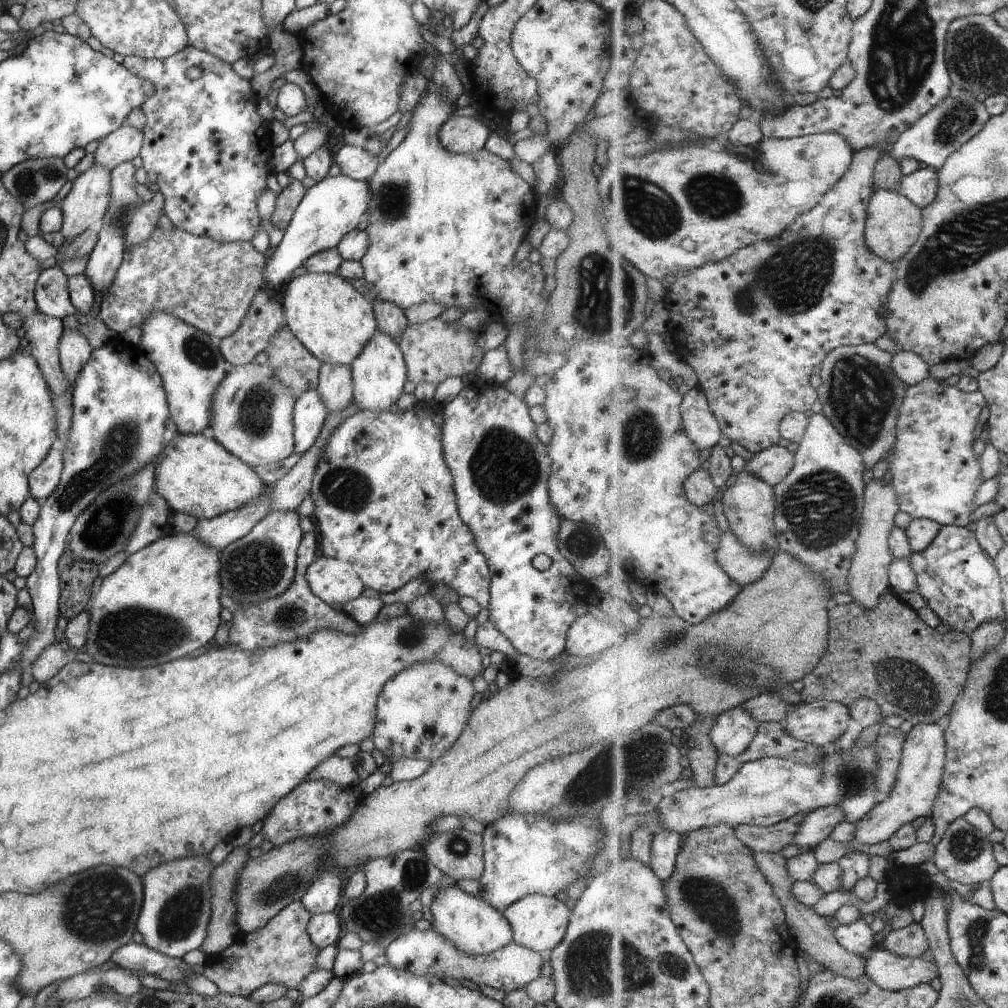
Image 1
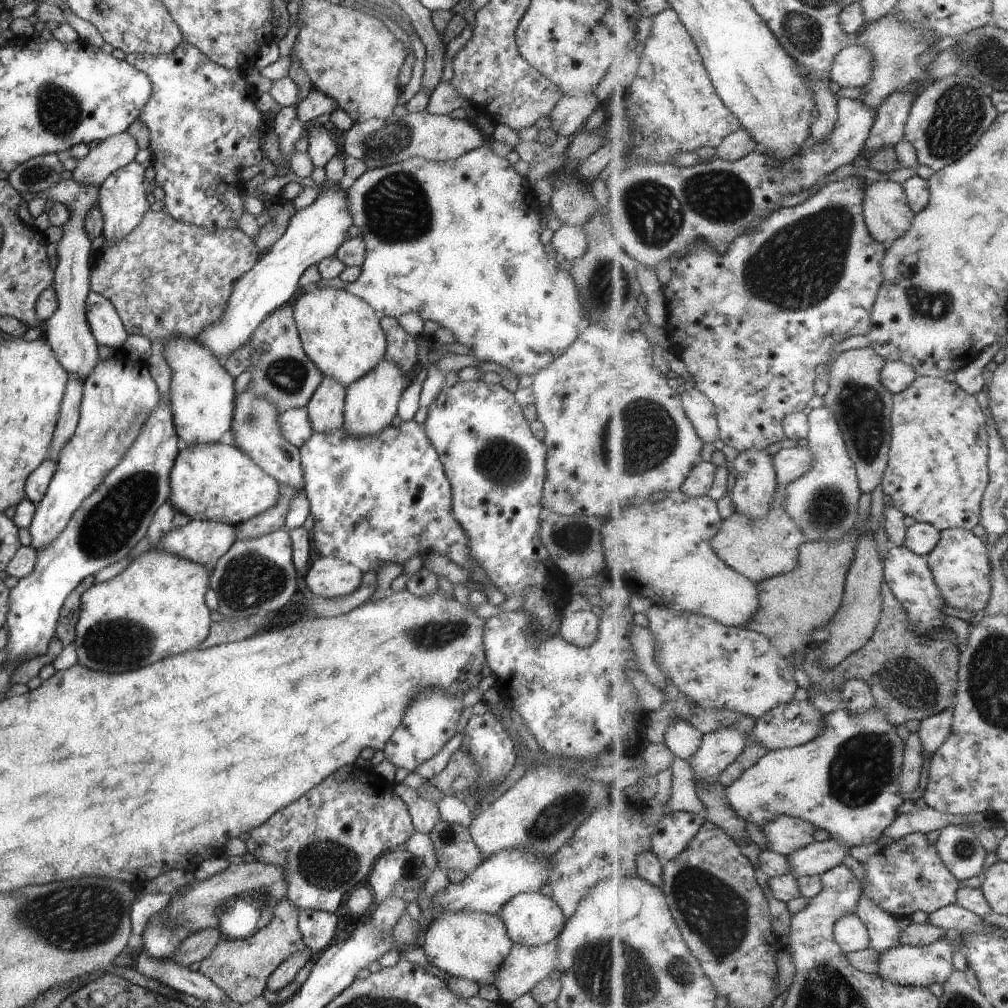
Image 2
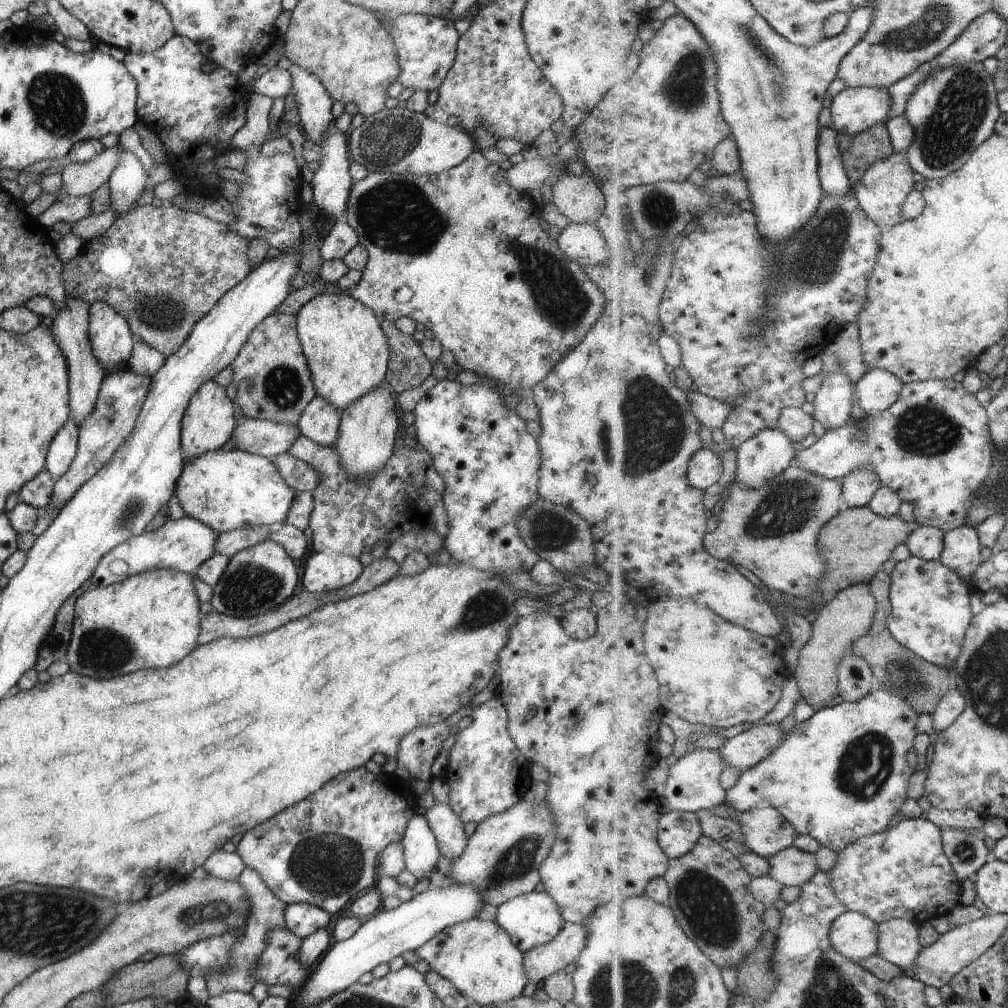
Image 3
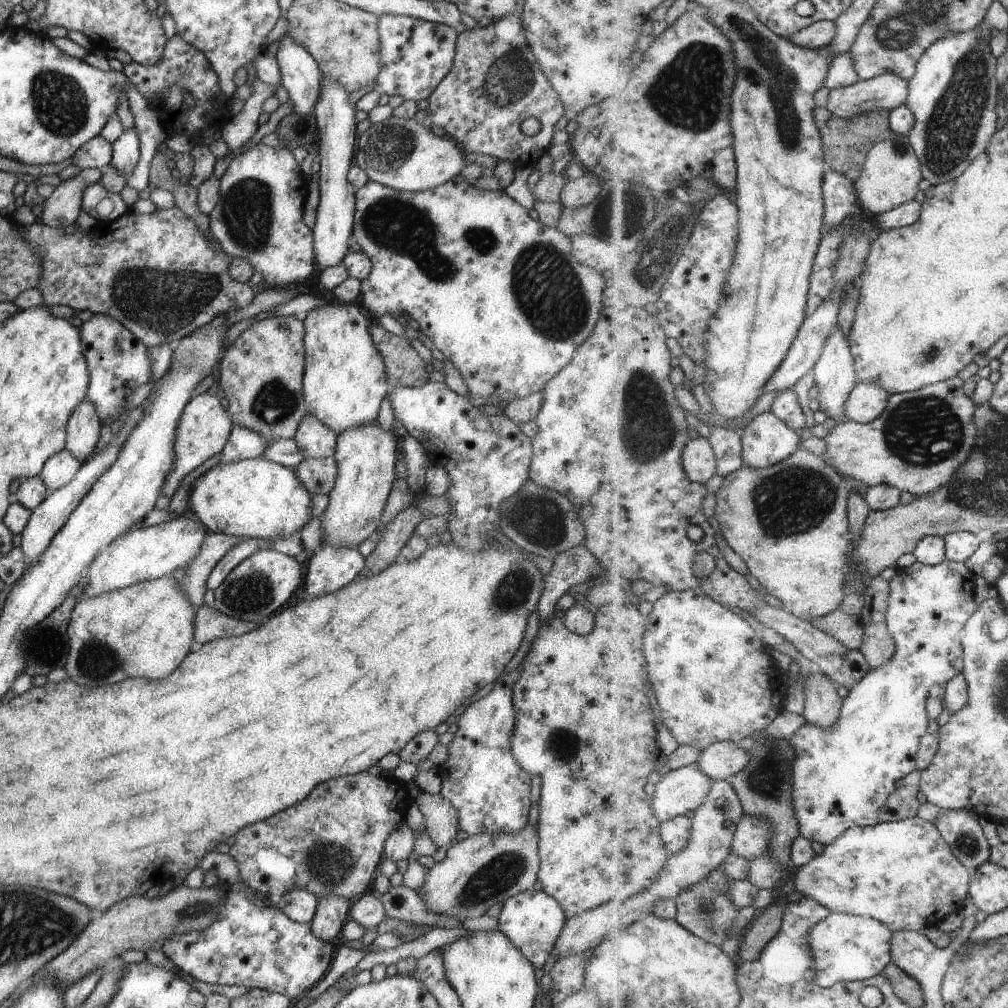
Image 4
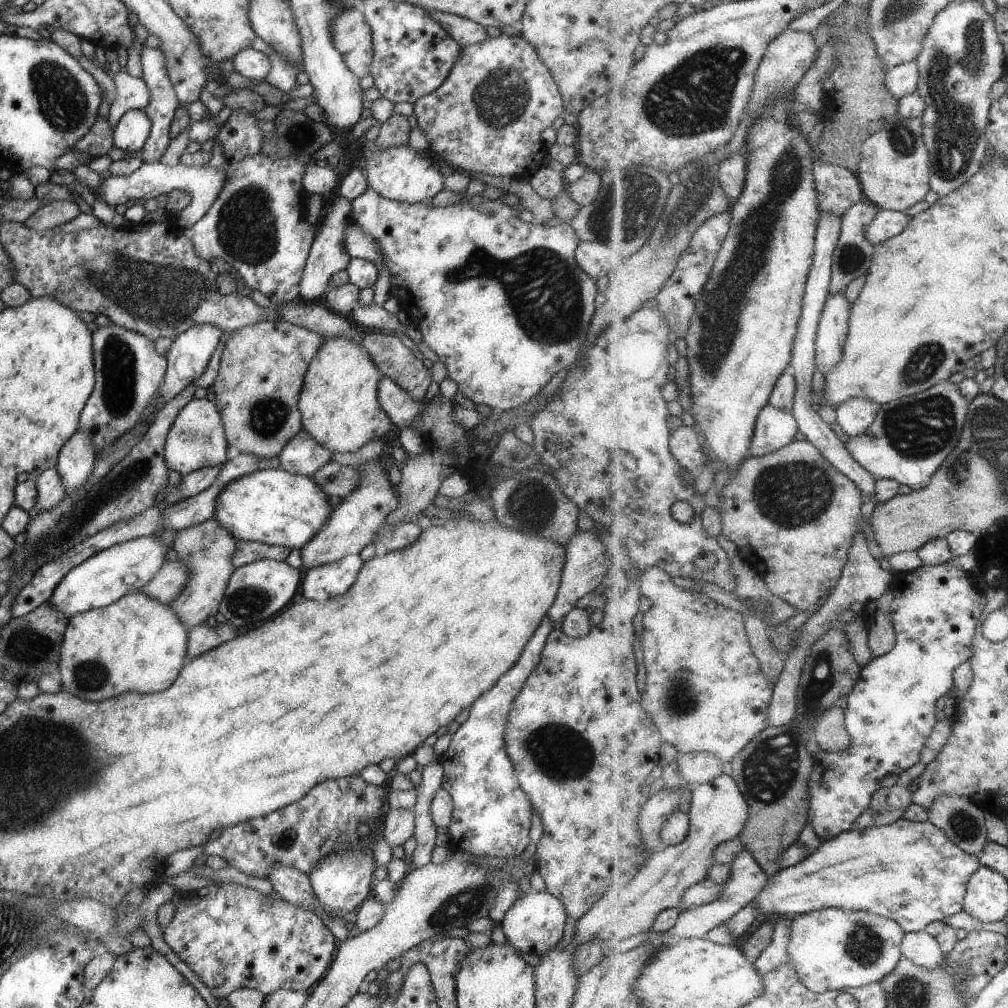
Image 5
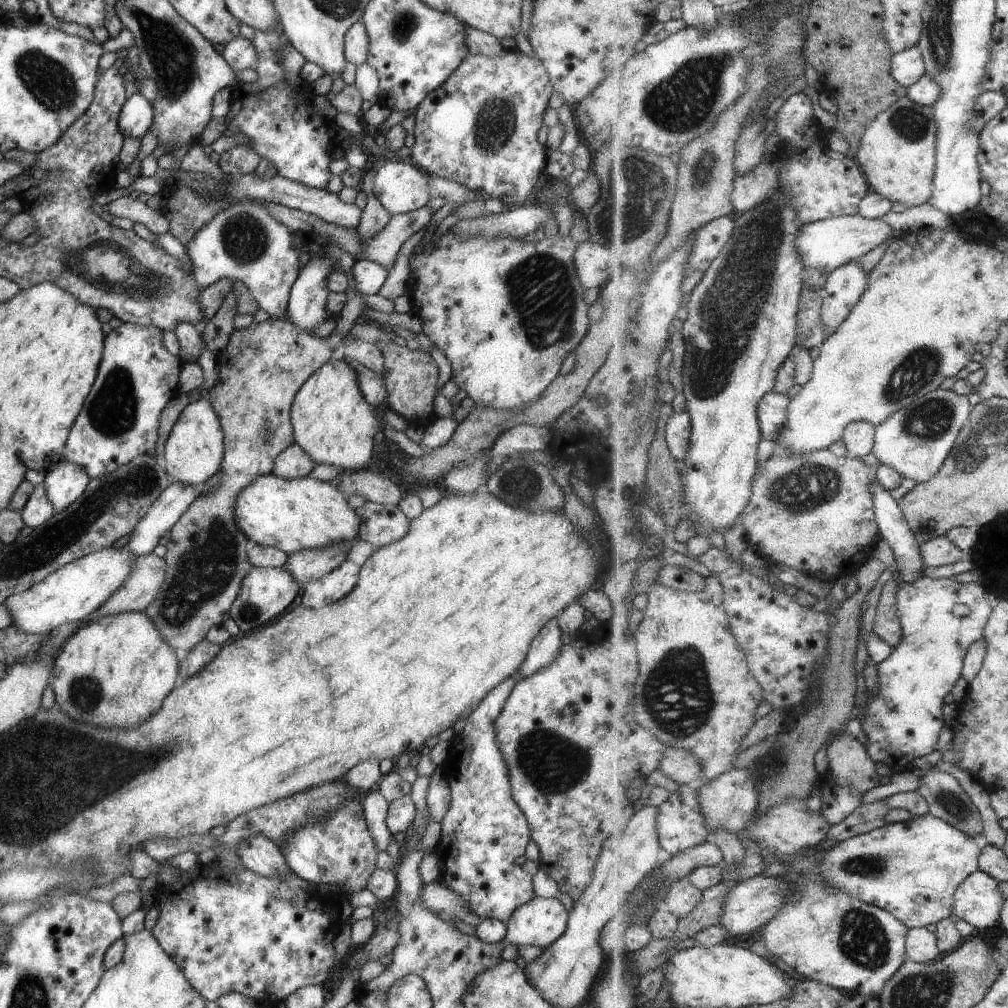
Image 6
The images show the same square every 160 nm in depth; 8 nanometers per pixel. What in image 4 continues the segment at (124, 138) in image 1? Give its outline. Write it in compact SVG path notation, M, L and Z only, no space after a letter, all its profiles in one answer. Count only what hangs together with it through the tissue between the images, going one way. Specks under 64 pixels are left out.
M98 168L81 169L74 176L62 180L57 186L54 186L54 191L49 194L49 197L45 199L44 204L41 206L42 212L39 214L38 222L43 223L45 226L62 230L69 224L73 224L80 211L83 189L88 184L97 183L101 173Z

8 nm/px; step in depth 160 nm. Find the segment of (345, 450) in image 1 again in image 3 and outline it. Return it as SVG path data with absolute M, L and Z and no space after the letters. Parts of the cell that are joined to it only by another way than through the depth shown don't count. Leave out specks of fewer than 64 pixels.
M299 435L292 443L291 446L288 446L288 449L285 451L287 454L290 454L292 457L298 458L303 462L306 462L313 470L316 470L318 473L318 485L310 492L312 494L313 506L308 518L308 526L312 532L311 538L311 548L313 548L315 553L327 553L327 554L338 554L348 557L353 557L358 559L359 554L363 554L363 552L370 552L370 550L388 534L388 542L387 546L389 546L398 536L401 536L403 533L417 529L419 526L422 526L423 529L431 529L439 530L441 538L445 538L448 531L447 524L447 515L442 503L441 494L444 489L444 480L437 474L437 471L432 467L432 458L431 455L424 450L423 447L416 441L414 447L411 448L408 445L403 444L401 448L393 447L391 451L391 456L385 461L385 464L372 476L367 477L366 479L361 479L360 481L356 481L352 479L339 464L338 452L333 445L320 445L316 442L313 442L310 438L305 438L303 435Z

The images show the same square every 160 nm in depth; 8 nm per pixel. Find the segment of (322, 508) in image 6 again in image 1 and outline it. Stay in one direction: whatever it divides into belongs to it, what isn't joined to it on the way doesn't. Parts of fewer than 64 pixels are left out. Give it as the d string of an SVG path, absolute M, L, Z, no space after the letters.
M177 433L167 436L162 450L159 453L158 463L154 470L154 491L165 499L170 510L190 514L199 519L210 519L224 512L235 510L250 500L258 497L266 487L259 476L247 463L241 462L236 456L228 453L217 441L207 439L201 433L184 434Z

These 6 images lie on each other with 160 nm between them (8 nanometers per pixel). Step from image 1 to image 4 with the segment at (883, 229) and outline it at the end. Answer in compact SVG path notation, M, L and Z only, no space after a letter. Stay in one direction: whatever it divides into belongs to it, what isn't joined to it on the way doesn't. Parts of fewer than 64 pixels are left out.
M895 135L895 138L876 144L866 158L861 176L854 181L858 204L875 216L915 200L919 194L919 182L923 180L922 162L910 146L908 136Z

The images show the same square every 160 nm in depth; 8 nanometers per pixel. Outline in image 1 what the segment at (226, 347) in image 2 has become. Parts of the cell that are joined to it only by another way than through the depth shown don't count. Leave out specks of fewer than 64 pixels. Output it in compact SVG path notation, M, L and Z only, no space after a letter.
M341 173L332 177L326 176L307 189L283 231L282 240L267 253L259 289L271 289L276 296L281 294L291 278L289 274L301 266L310 254L335 247L347 232L355 229L361 220L361 214L367 210L370 198L371 189L365 179L355 180Z

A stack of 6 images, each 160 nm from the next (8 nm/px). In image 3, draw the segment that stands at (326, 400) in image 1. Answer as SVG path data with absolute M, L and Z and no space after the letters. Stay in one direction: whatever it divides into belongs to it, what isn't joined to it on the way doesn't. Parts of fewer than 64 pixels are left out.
M315 395L299 415L300 434L320 445L333 445L337 438L340 411Z

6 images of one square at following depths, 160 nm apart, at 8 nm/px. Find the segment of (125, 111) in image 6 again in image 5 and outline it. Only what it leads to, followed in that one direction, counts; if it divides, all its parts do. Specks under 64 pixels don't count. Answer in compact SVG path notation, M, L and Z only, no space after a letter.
M142 109L126 110L113 125L112 146L129 153L141 150L150 133L150 118Z

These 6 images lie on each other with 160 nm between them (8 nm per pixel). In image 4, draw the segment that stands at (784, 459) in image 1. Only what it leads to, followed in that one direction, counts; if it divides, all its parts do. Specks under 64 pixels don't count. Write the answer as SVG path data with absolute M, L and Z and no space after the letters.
M953 377L918 391L891 394L885 412L877 420L867 424L852 420L838 423L824 438L827 446L825 460L839 474L862 482L867 488L888 484L919 498L936 493L942 486L948 485L956 472L969 460L976 443L977 427L973 416L977 406L964 390L964 383L961 378Z

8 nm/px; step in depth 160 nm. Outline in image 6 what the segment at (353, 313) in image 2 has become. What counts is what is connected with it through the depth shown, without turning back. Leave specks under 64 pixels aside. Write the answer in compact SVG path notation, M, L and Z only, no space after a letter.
M334 355L327 362L324 362L299 387L290 404L290 421L295 444L299 445L304 453L308 454L308 457L311 457L313 464L332 464L339 467L340 472L365 468L365 464L373 452L375 432L382 433L386 427L404 431L409 426L408 420L393 410L387 408L385 411L379 412L367 404L359 392L355 371L343 360L343 357L338 355Z

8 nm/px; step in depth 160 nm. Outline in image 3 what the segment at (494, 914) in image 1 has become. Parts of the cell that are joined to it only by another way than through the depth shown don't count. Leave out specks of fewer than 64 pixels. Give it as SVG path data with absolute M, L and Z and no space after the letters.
M474 916L459 921L442 928L414 951L428 963L431 971L451 982L469 1002L480 1006L511 1000L521 995L527 984L522 952L495 921L483 921Z

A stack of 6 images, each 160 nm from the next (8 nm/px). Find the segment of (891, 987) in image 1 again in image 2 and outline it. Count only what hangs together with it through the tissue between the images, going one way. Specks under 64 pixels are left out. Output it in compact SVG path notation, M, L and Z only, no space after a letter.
M947 938L925 946L897 945L880 954L879 976L896 985L927 987L931 984L942 985L955 970L953 967L953 948Z

